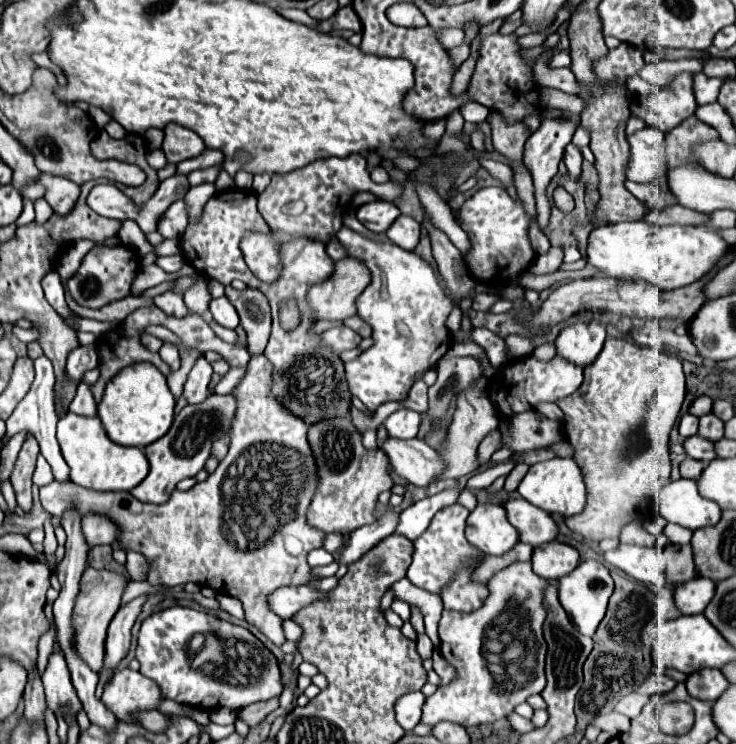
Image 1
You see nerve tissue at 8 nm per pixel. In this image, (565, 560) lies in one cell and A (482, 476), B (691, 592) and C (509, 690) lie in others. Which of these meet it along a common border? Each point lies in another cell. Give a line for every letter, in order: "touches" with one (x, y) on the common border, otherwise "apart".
A: apart
B: apart
C: touches (536, 573)

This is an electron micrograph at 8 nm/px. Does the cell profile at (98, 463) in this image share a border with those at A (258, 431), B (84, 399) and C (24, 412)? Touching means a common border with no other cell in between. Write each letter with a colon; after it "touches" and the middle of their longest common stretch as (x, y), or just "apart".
A: touches (97, 490)
B: touches (81, 415)
C: touches (60, 449)

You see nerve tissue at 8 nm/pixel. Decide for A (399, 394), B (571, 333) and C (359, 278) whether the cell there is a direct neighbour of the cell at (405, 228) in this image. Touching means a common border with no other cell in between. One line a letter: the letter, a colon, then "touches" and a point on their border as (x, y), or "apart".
A: touches (401, 247)
B: apart
C: apart

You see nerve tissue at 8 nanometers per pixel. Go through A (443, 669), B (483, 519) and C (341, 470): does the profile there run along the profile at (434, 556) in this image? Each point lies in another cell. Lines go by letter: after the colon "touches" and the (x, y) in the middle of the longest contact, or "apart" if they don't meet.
A: apart
B: touches (468, 540)
C: apart

